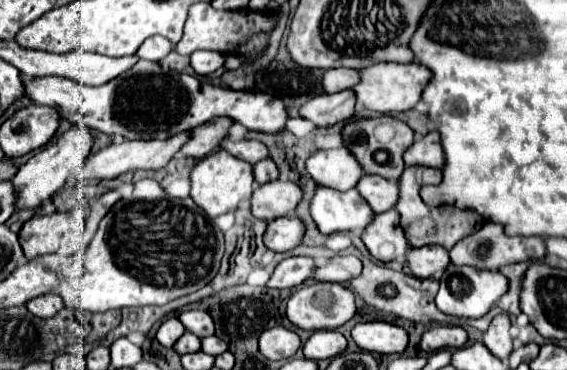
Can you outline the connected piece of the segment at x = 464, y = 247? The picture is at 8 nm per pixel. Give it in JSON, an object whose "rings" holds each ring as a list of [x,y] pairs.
{"rings":[[[486,222],[476,234],[470,234],[468,238],[462,238],[460,242],[456,242],[456,246],[450,250],[450,260],[452,264],[468,264],[468,266],[476,266],[476,268],[486,268],[486,270],[498,270],[504,264],[512,264],[512,262],[522,262],[522,260],[540,260],[544,258],[546,248],[540,236],[506,236],[500,224],[494,222]]]}

